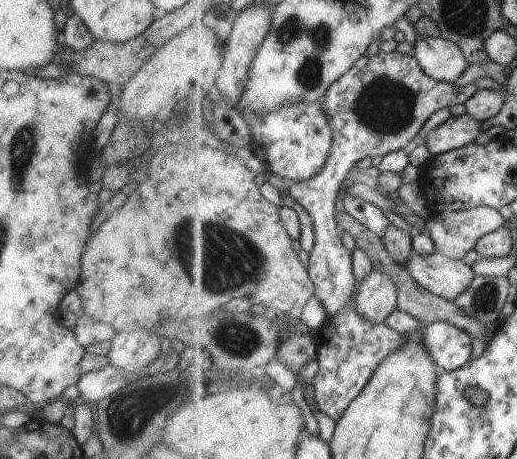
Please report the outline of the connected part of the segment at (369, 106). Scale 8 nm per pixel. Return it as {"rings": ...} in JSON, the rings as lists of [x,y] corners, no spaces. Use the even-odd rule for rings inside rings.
{"rings":[[[380,50],[377,55],[374,55],[373,57],[364,55],[357,63],[354,68],[351,68],[340,80],[337,80],[336,83],[333,84],[332,87],[330,87],[330,90],[327,92],[326,98],[325,98],[325,111],[326,114],[331,118],[330,122],[332,125],[332,128],[335,132],[334,137],[334,144],[330,153],[330,156],[328,157],[328,162],[326,162],[325,167],[321,170],[321,173],[318,174],[318,176],[314,176],[314,178],[309,178],[305,181],[293,181],[292,179],[274,174],[272,172],[262,172],[263,174],[266,174],[266,178],[268,178],[268,182],[270,182],[272,185],[274,185],[278,190],[280,190],[281,193],[288,193],[289,195],[292,195],[293,197],[296,197],[298,199],[298,202],[301,202],[307,209],[310,214],[314,217],[315,222],[315,231],[316,231],[316,248],[309,252],[309,265],[308,272],[312,275],[312,280],[314,280],[314,284],[316,284],[316,294],[314,294],[315,298],[324,306],[326,307],[326,310],[328,310],[328,314],[330,314],[330,328],[324,328],[322,330],[322,343],[319,344],[319,364],[320,364],[320,370],[319,373],[315,376],[314,380],[312,381],[312,384],[314,384],[314,387],[316,388],[316,402],[318,403],[318,406],[320,406],[320,410],[327,415],[329,415],[331,418],[336,420],[337,422],[344,416],[344,413],[350,408],[350,405],[354,400],[356,400],[356,397],[368,386],[368,383],[370,382],[370,379],[373,377],[373,374],[376,372],[376,369],[382,364],[382,361],[385,358],[388,358],[396,349],[399,349],[402,345],[405,345],[407,343],[407,340],[409,339],[408,336],[405,334],[402,334],[401,332],[398,332],[397,330],[394,330],[387,322],[382,324],[376,324],[375,322],[372,322],[369,318],[366,318],[365,316],[362,316],[362,313],[359,311],[359,304],[358,304],[358,295],[359,295],[359,288],[360,285],[358,284],[358,272],[354,272],[354,252],[351,251],[345,243],[344,240],[344,233],[342,232],[342,229],[340,228],[338,215],[336,214],[336,206],[338,206],[339,199],[338,196],[340,196],[341,193],[343,193],[342,185],[345,181],[347,181],[348,178],[352,175],[352,172],[356,170],[356,164],[360,162],[360,159],[362,158],[368,158],[370,156],[372,159],[374,159],[376,162],[382,158],[384,158],[386,155],[389,155],[391,152],[399,151],[400,149],[410,149],[413,146],[413,142],[420,134],[420,130],[426,126],[426,122],[440,110],[440,108],[446,108],[454,106],[455,104],[466,104],[478,91],[478,86],[476,86],[475,83],[471,83],[469,85],[465,85],[463,87],[458,88],[455,83],[449,83],[446,81],[439,81],[436,80],[433,76],[430,76],[429,73],[425,71],[425,68],[422,66],[421,60],[417,57],[415,54],[414,56],[410,56],[408,54],[404,54],[402,52],[398,52],[398,50],[386,53],[384,50]]]}

